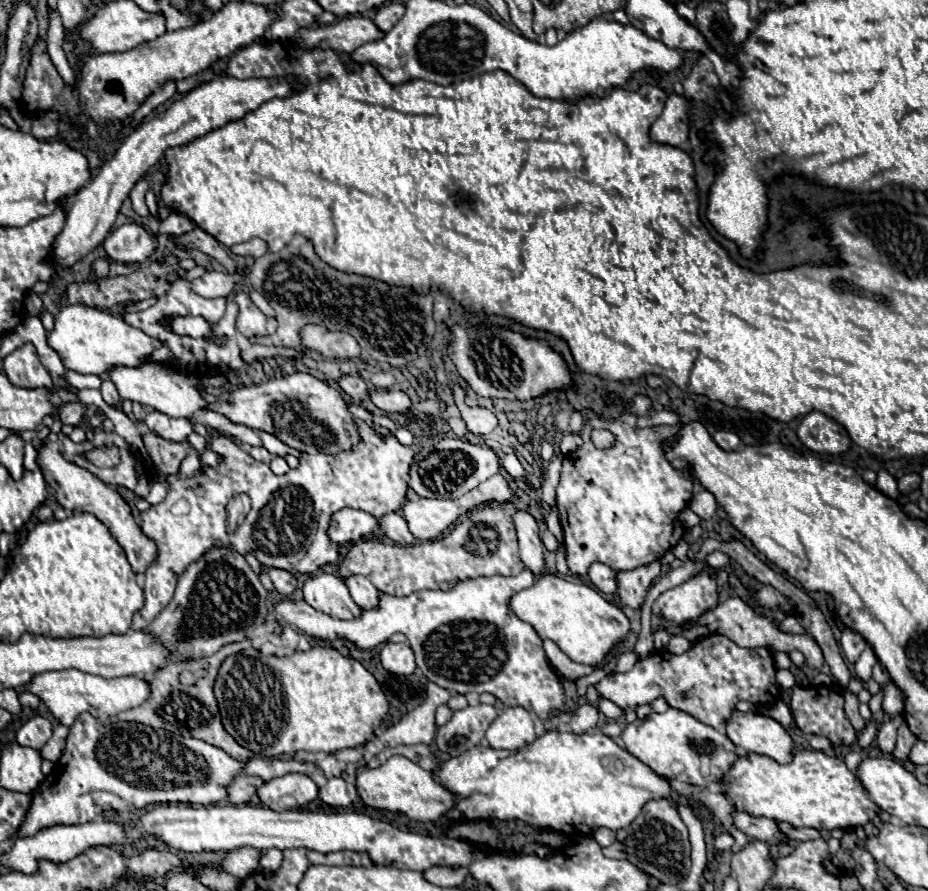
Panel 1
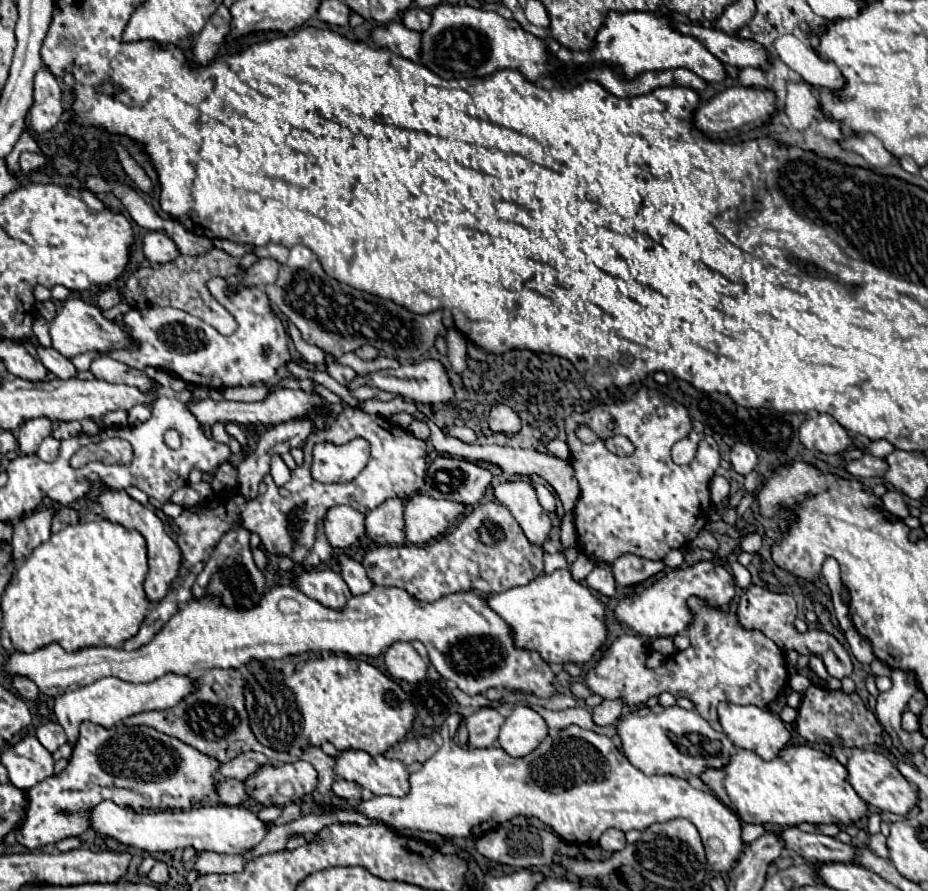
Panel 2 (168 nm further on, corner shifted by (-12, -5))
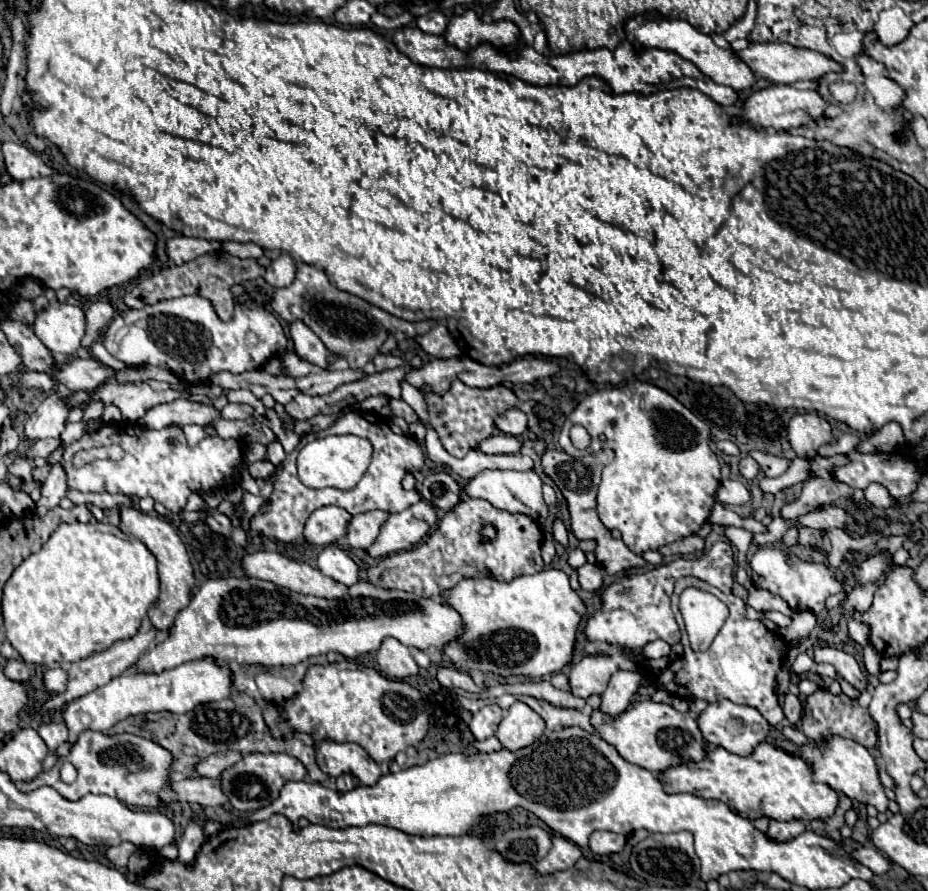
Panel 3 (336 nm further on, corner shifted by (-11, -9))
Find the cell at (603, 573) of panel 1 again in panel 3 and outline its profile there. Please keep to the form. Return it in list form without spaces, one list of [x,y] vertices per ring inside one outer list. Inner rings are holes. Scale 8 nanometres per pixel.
[[[583,564],[581,568],[577,568],[579,572],[579,584],[583,590],[587,592],[597,592],[599,588],[603,588],[603,570],[599,564]]]

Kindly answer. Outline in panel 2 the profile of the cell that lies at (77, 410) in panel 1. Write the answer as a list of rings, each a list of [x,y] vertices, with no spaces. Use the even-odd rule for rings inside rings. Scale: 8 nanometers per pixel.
[[[68,422],[68,424],[60,424],[52,436],[58,438],[58,440],[64,440],[64,438],[70,438],[70,436],[78,436],[80,432],[80,422]]]

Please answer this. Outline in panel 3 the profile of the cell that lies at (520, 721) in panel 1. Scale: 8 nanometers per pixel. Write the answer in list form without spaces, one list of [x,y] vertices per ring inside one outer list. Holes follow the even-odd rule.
[[[515,702],[501,720],[495,736],[499,738],[505,750],[517,752],[539,740],[539,736],[543,736],[543,730],[545,730],[543,718],[531,708],[527,708],[527,704]]]

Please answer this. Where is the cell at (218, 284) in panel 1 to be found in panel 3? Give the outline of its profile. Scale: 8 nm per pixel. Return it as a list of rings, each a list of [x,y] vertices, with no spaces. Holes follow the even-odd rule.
[[[283,252],[277,260],[271,262],[271,266],[265,272],[265,282],[273,288],[283,288],[287,284],[291,284],[291,280],[295,278],[295,264],[291,260],[291,256],[287,252]]]

